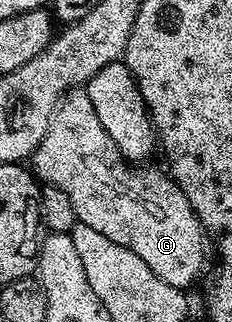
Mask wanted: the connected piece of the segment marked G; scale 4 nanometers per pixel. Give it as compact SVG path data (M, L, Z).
M75 88L62 99L58 110L54 114L54 121L51 122L44 136L42 142L39 144L38 149L32 155L33 173L36 175L39 183L46 186L55 186L60 188L60 192L64 192L64 196L68 196L68 200L72 200L72 208L74 209L74 217L79 222L83 222L90 228L95 229L96 232L102 233L104 236L113 242L113 244L123 245L124 248L131 249L132 252L140 256L148 264L148 268L152 270L167 284L172 284L176 288L185 291L188 286L192 285L194 281L202 274L202 269L206 266L206 242L208 246L208 235L204 227L200 224L200 220L196 216L196 212L192 208L192 204L188 200L188 196L184 196L184 192L174 183L173 178L165 169L157 170L156 167L150 166L151 164L134 164L127 162L126 158L116 148L116 144L112 140L112 136L108 136L108 132L104 132L104 124L100 124L100 120L96 117L96 111L92 108L92 100L88 100L85 89Z

